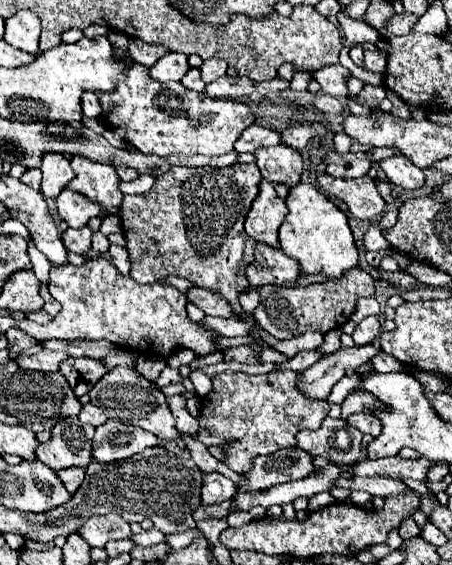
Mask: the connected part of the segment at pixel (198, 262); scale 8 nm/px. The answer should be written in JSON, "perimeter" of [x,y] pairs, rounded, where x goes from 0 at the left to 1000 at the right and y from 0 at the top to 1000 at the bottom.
{"perimeter":[[[522,287],[500,297],[469,297],[469,294],[394,297],[385,294],[358,312],[350,312],[341,329],[323,343],[274,347],[265,389],[270,389],[270,407],[279,418],[279,439],[292,464],[288,488],[310,503],[363,496],[367,488],[412,492],[442,510],[482,513],[496,527],[513,535],[513,545],[527,552],[527,559],[544,563],[549,556],[540,556],[535,545],[527,542],[527,520],[535,517],[535,510],[549,506],[544,464],[562,464],[566,428],[540,411],[540,386],[562,350],[571,347],[575,322],[580,322],[580,312],[566,290]]]}

